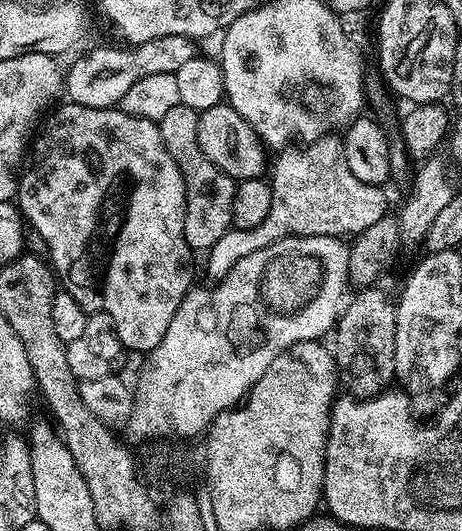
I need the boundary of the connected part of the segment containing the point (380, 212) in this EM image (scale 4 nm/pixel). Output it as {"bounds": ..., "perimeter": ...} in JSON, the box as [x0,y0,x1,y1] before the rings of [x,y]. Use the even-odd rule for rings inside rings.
{"bounds":[205,135,388,279],"perimeter":[[[336,135],[321,137],[317,141],[308,142],[304,146],[305,150],[293,149],[287,147],[283,149],[276,157],[277,162],[272,162],[271,184],[273,187],[273,198],[271,199],[271,211],[259,227],[250,229],[230,229],[207,250],[209,257],[205,261],[205,273],[212,279],[220,279],[233,270],[235,263],[243,259],[243,255],[251,255],[253,251],[259,251],[276,241],[282,241],[285,237],[340,237],[342,239],[352,239],[357,234],[367,231],[376,220],[385,217],[388,214],[387,197],[385,189],[382,186],[369,183],[359,183],[355,175],[351,175],[351,167],[347,167],[345,158],[345,146],[342,138]]]}

